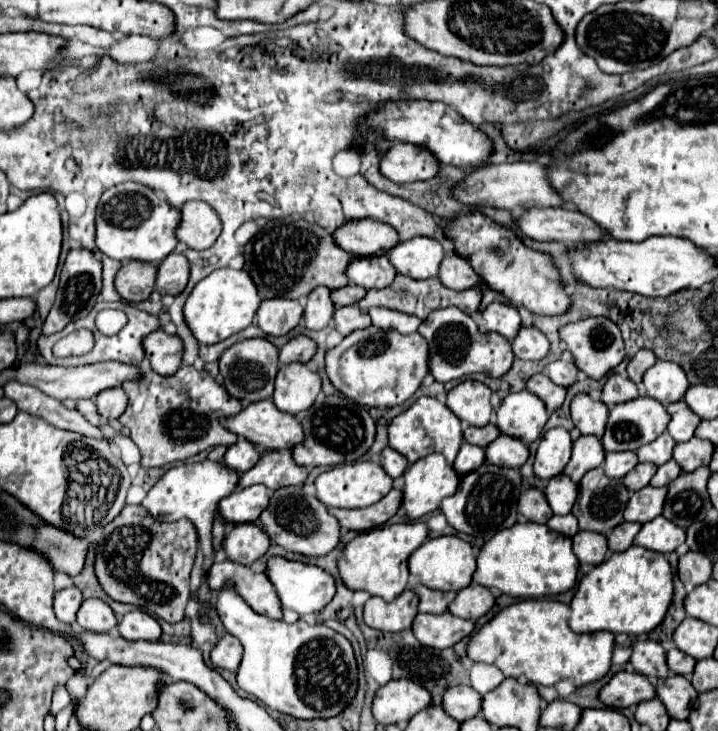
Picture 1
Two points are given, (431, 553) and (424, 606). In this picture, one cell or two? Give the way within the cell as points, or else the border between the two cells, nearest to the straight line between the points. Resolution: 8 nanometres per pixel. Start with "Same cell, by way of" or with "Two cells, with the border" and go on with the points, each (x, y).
Two cells, with the border (419, 584), (422, 584), (423, 586), (430, 588), (431, 590), (438, 590), (441, 592), (455, 591), (457, 593)

